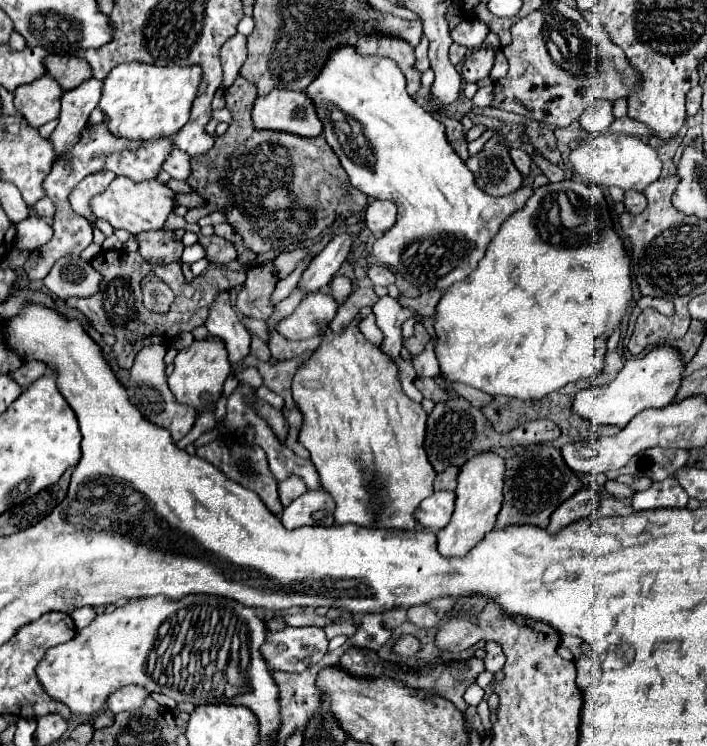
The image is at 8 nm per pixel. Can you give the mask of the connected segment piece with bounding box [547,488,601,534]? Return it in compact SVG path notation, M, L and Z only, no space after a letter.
M583 488L579 490L577 494L573 494L573 498L569 498L567 502L563 502L555 514L551 514L551 522L547 526L547 530L551 534L555 534L557 530L561 530L563 526L575 522L575 520L581 520L583 516L591 516L597 508L599 508L599 494L591 488Z

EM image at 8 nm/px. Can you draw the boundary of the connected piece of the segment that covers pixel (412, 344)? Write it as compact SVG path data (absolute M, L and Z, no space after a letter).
M417 322L415 324L415 334L409 338L409 340L405 340L405 348L411 352L411 356L413 356L413 352L417 354L417 352L423 352L423 348L425 348L425 344L429 342L429 334L427 334L427 330L423 328L423 324L421 322Z

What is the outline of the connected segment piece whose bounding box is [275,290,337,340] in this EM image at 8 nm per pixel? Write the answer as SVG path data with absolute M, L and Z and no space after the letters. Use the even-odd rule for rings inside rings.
M313 292L307 294L291 316L281 320L275 330L287 340L307 340L319 334L319 330L337 314L337 302L331 294Z

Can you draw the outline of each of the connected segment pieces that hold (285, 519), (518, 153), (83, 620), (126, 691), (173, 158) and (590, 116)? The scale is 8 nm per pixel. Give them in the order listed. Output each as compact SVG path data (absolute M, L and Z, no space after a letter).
M307 490L283 510L281 522L289 530L299 526L333 526L333 510L335 502L331 494L323 490Z
M511 148L511 158L513 158L513 164L517 166L517 170L523 176L529 174L529 170L531 170L531 158L529 158L529 154L523 148Z
M79 608L79 610L75 610L75 612L71 614L71 618L75 620L75 626L77 626L79 630L85 628L85 626L89 626L95 616L97 616L97 614L95 614L93 608Z
M125 686L121 690L117 690L115 694L111 694L111 698L107 700L107 708L113 710L115 714L117 712L123 712L123 710L137 710L143 706L143 702L151 696L149 690L143 690L141 686Z
M173 146L171 154L167 156L167 160L163 162L161 168L163 168L171 178L175 178L175 180L185 180L187 174L191 172L189 160L191 160L191 158L189 158L187 152L181 152L177 146Z
M595 102L593 106L589 106L589 108L581 114L581 118L579 118L581 128L583 128L585 132L589 132L589 134L607 132L607 128L611 126L611 122L615 120L611 108L613 108L611 102Z

